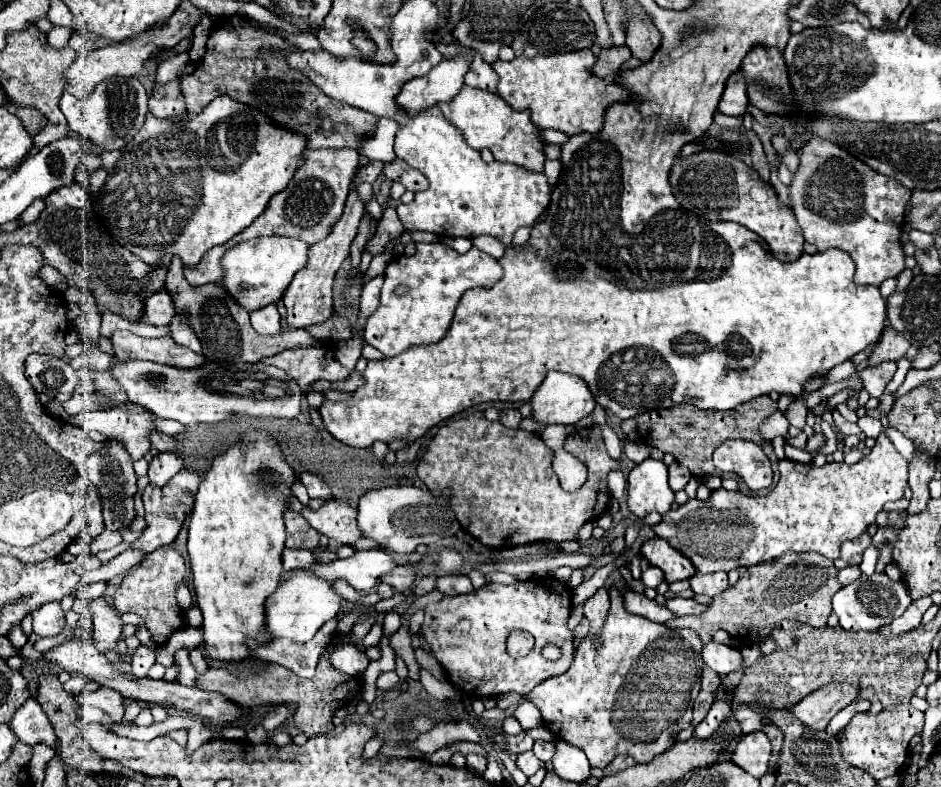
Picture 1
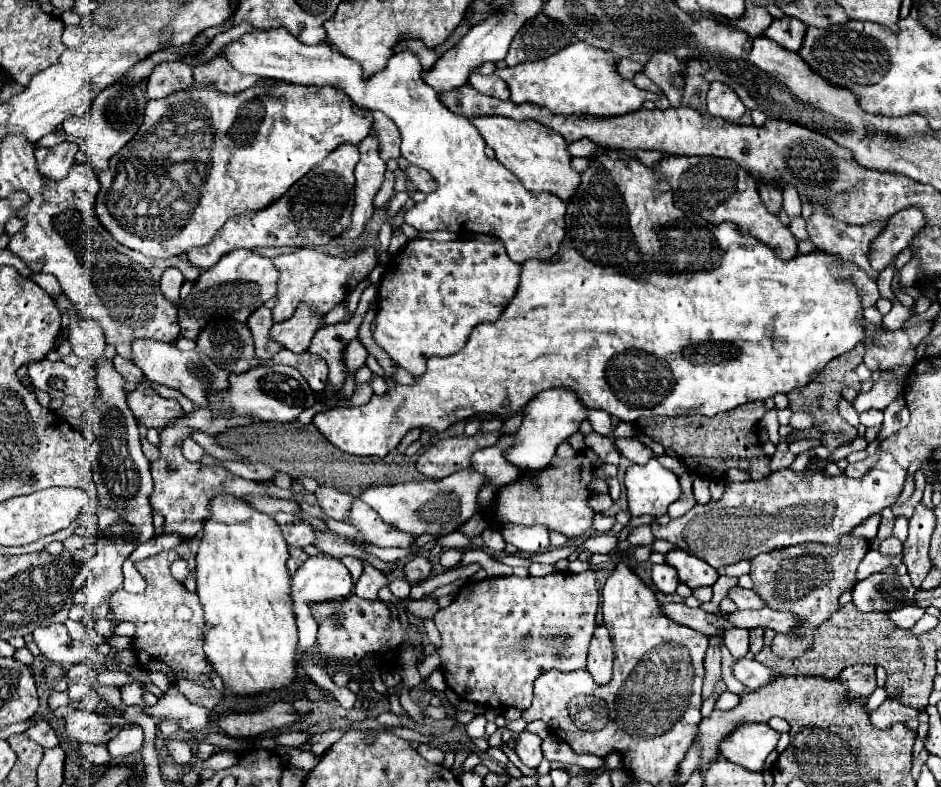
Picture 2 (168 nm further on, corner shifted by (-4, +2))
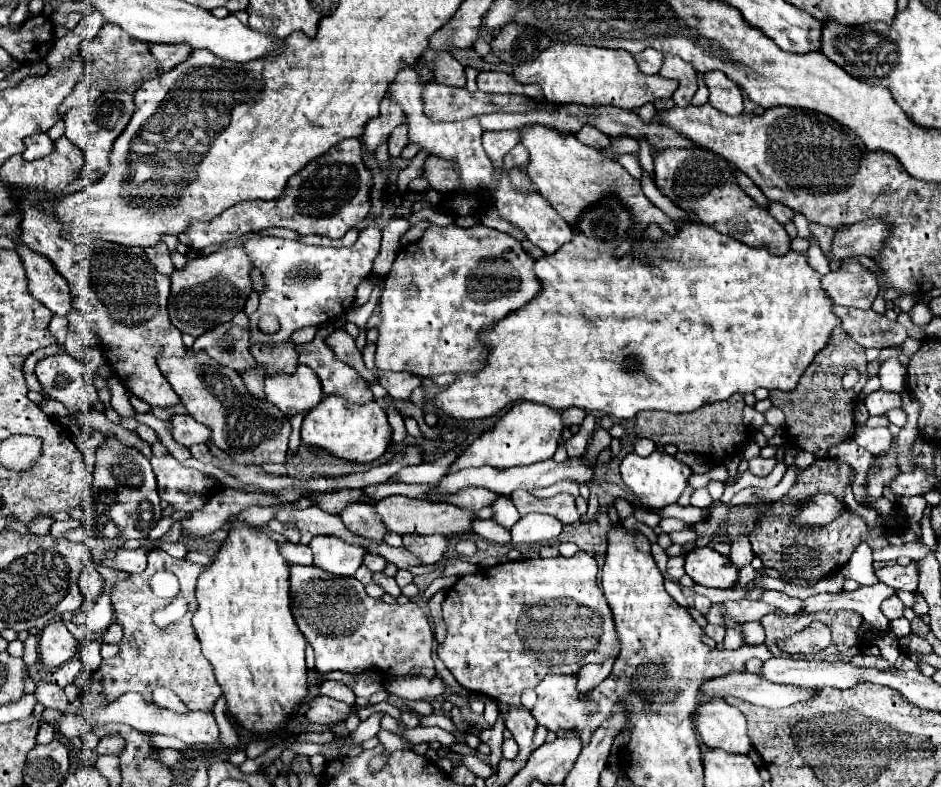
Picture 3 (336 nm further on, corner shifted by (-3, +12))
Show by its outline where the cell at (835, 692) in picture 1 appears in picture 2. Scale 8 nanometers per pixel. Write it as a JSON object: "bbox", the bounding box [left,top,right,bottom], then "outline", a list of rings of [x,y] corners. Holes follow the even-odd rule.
{"bbox":[834,666,877,702],"outline":[[[848,666],[846,670],[840,672],[838,678],[834,678],[836,682],[840,682],[844,686],[844,698],[848,702],[862,698],[868,698],[877,688],[876,671],[874,666]]]}

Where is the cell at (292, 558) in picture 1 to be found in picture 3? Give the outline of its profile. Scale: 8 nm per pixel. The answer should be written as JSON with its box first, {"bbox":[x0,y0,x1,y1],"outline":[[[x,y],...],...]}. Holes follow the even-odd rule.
{"bbox":[279,542,313,564],"outline":[[[279,542],[279,552],[283,554],[283,558],[289,564],[313,564],[313,556],[311,556],[311,548],[303,546],[303,544],[289,544],[289,542]]]}

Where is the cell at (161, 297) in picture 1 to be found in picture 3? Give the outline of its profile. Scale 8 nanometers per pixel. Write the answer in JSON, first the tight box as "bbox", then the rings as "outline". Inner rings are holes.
{"bbox":[143,242,175,276],"outline":[[[157,242],[155,246],[149,246],[143,250],[145,256],[151,260],[151,264],[155,264],[157,272],[165,274],[165,276],[171,276],[171,272],[175,270],[173,264],[171,264],[171,258],[169,258],[169,250],[163,242]]]}

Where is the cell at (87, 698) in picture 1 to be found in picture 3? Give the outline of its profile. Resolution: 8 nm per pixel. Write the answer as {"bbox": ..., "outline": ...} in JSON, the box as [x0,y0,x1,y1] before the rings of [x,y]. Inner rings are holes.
{"bbox":[153,688,189,713],"outline":[[[156,688],[153,692],[153,700],[156,704],[171,709],[177,713],[184,713],[189,710],[180,698],[167,688]]]}

